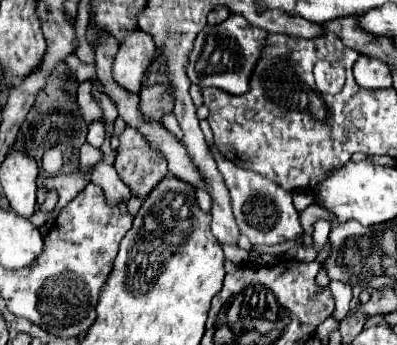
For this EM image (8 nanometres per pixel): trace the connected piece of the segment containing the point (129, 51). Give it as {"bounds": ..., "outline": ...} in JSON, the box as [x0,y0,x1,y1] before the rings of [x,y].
{"bounds":[112,30,156,94],"outline":[[[138,30],[138,32],[126,36],[126,40],[122,40],[122,44],[114,56],[114,64],[112,64],[114,82],[132,94],[138,94],[140,78],[146,72],[146,68],[150,66],[154,50],[156,50],[156,46],[154,46],[154,40],[150,34]]]}

